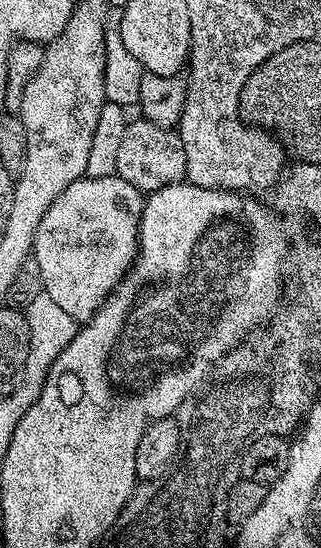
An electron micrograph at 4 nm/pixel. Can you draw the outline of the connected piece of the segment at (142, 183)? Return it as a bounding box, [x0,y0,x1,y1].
[115,120,187,192]

